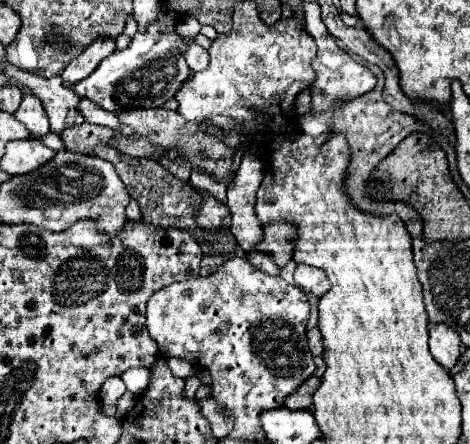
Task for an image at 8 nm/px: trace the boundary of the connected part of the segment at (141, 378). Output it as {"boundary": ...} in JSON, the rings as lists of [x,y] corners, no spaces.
{"boundary":[[[128,368],[120,378],[124,380],[128,392],[132,392],[134,396],[140,396],[148,386],[150,370],[148,368]]]}

